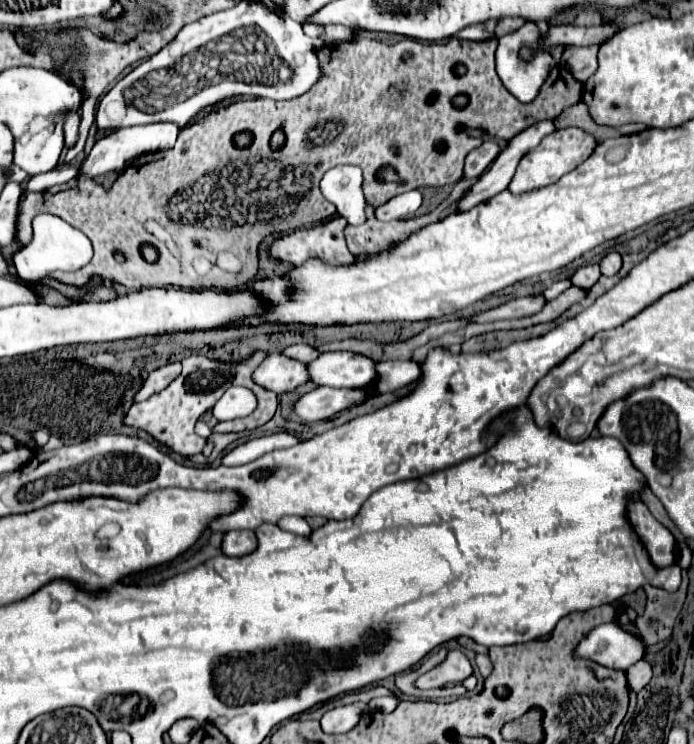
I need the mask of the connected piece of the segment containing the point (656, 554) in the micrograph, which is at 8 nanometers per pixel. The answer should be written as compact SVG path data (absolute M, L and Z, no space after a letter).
M629 498L627 516L629 516L633 530L637 532L637 536L645 544L653 564L659 568L673 564L675 552L677 552L677 540L661 522L657 522L651 516L647 506L643 502L639 502L637 498Z

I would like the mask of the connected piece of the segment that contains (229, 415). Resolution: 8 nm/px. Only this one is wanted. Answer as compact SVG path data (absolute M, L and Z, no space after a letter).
M231 386L225 390L225 394L217 400L213 406L213 416L221 420L235 420L245 418L257 408L257 398L249 388L243 386Z

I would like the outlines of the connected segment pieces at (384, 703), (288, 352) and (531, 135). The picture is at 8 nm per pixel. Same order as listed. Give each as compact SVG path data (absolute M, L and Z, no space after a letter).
M393 696L369 700L369 708L371 708L371 710L379 710L379 712L393 712L395 706L397 706L397 700L395 700Z
M293 344L293 346L285 348L283 354L289 358L295 358L295 360L301 360L301 362L313 362L313 358L317 358L321 352L311 344Z
M543 120L513 136L501 150L501 154L495 158L495 162L477 178L477 182L469 188L469 192L457 202L459 210L471 210L473 206L487 202L497 192L505 190L515 174L519 160L551 132L555 132L555 122Z

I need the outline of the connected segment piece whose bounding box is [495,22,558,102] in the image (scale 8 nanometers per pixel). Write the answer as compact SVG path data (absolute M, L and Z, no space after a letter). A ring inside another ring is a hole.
M527 22L517 32L499 38L499 48L495 52L495 70L497 70L497 76L501 78L501 82L505 84L505 88L515 98L519 98L521 102L531 102L537 96L541 84L547 80L551 69L556 66L558 64L551 58L551 54L545 52L545 50L541 50L541 34L539 34L539 30L537 30L537 26L533 22ZM521 48L529 48L533 52L529 60L521 58Z

